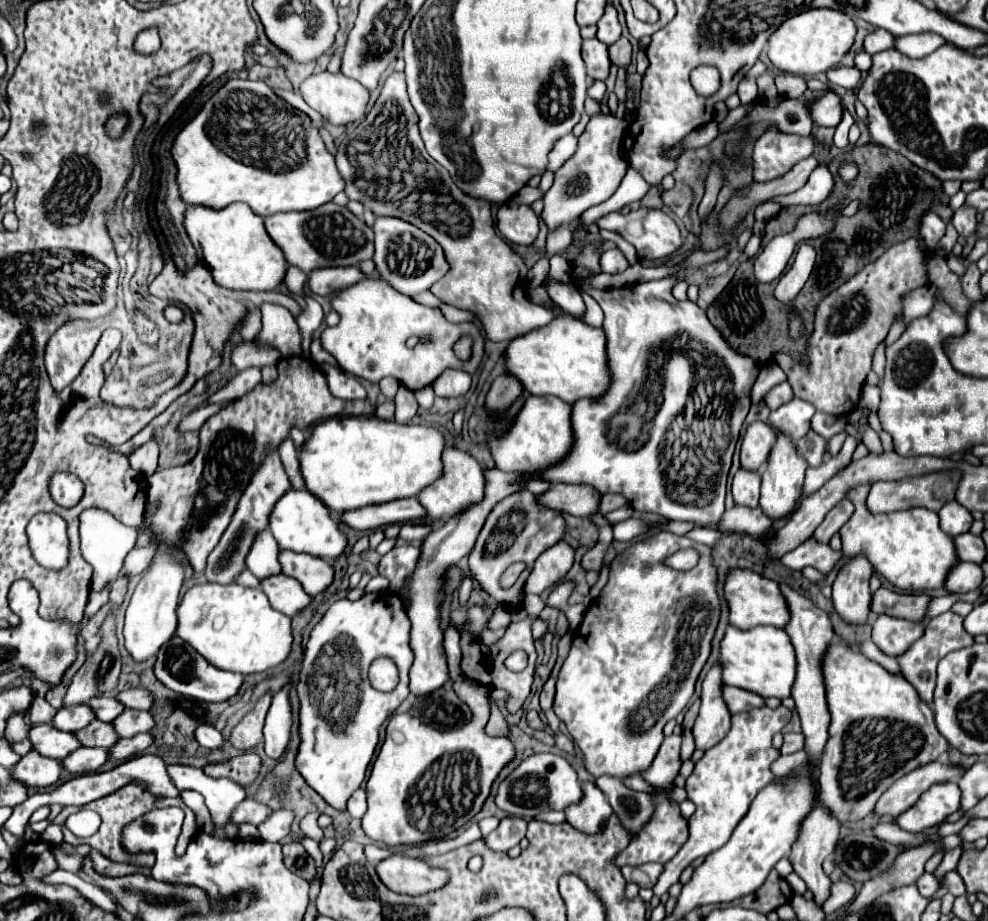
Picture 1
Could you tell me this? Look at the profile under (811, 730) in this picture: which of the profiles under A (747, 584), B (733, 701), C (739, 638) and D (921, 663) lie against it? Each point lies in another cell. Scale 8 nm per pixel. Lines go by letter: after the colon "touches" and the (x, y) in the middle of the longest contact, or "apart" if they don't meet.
A: touches (788, 605)
B: apart
C: touches (795, 660)
D: apart

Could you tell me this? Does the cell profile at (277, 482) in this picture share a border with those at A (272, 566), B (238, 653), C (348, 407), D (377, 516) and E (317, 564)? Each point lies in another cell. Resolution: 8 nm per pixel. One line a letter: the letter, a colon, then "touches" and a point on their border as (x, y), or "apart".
A: touches (251, 546)
B: touches (218, 582)
C: touches (236, 507)
D: apart
E: apart

